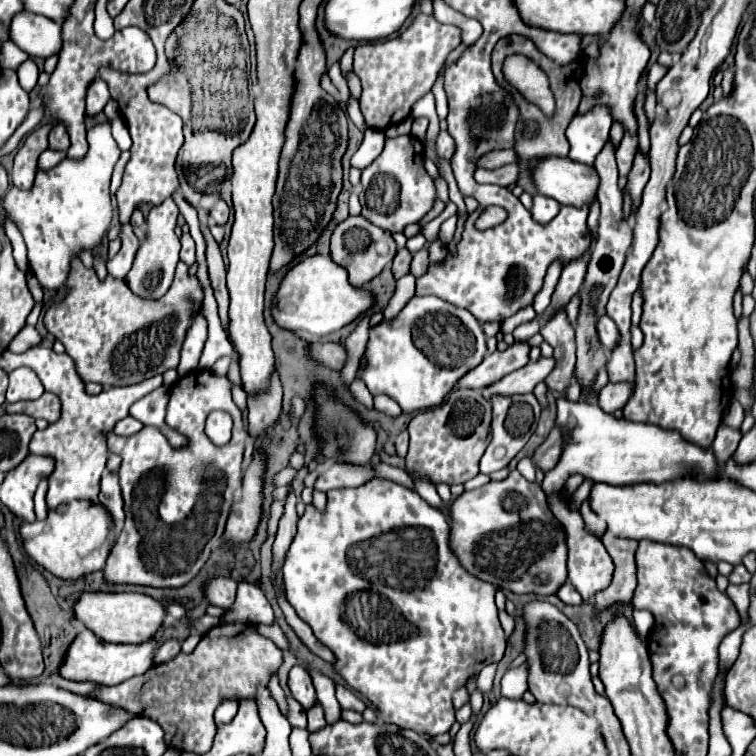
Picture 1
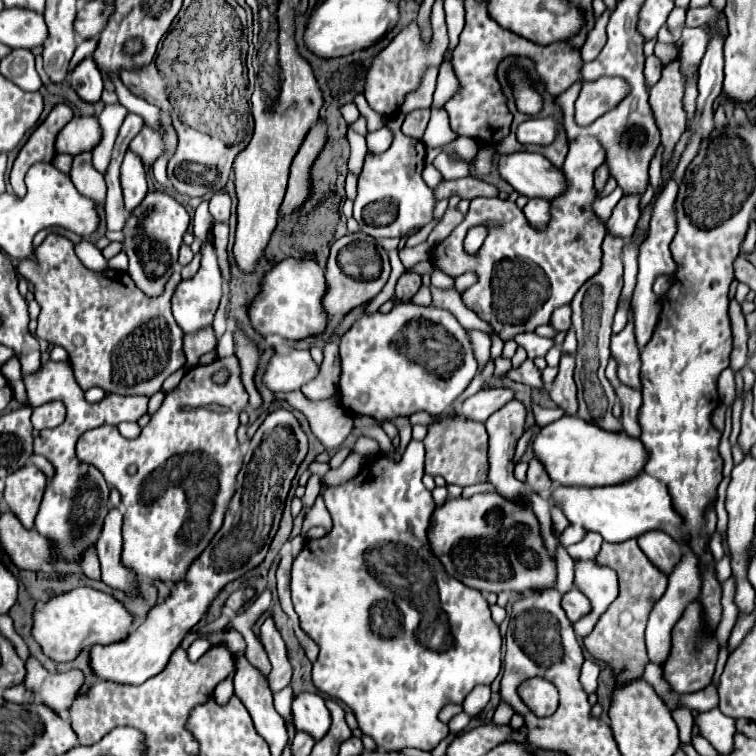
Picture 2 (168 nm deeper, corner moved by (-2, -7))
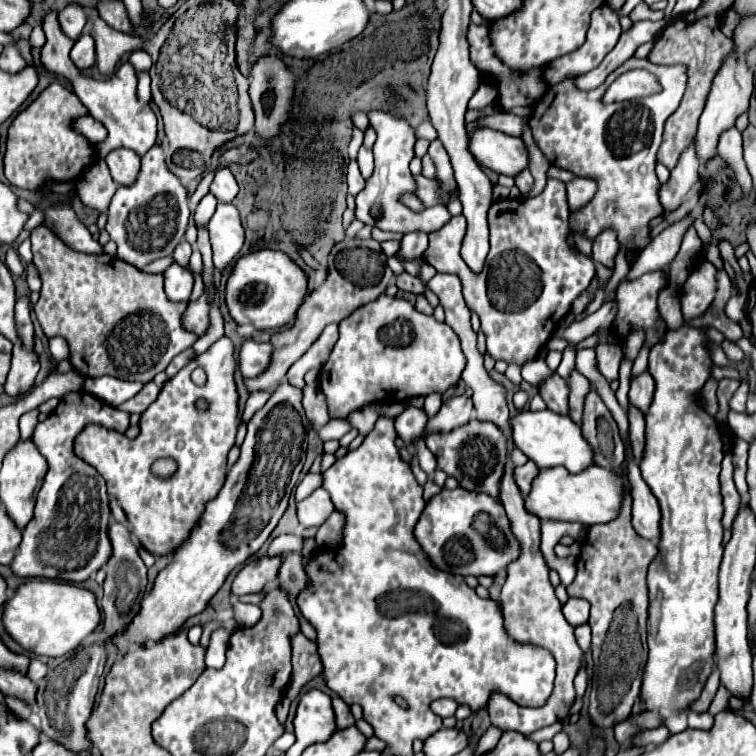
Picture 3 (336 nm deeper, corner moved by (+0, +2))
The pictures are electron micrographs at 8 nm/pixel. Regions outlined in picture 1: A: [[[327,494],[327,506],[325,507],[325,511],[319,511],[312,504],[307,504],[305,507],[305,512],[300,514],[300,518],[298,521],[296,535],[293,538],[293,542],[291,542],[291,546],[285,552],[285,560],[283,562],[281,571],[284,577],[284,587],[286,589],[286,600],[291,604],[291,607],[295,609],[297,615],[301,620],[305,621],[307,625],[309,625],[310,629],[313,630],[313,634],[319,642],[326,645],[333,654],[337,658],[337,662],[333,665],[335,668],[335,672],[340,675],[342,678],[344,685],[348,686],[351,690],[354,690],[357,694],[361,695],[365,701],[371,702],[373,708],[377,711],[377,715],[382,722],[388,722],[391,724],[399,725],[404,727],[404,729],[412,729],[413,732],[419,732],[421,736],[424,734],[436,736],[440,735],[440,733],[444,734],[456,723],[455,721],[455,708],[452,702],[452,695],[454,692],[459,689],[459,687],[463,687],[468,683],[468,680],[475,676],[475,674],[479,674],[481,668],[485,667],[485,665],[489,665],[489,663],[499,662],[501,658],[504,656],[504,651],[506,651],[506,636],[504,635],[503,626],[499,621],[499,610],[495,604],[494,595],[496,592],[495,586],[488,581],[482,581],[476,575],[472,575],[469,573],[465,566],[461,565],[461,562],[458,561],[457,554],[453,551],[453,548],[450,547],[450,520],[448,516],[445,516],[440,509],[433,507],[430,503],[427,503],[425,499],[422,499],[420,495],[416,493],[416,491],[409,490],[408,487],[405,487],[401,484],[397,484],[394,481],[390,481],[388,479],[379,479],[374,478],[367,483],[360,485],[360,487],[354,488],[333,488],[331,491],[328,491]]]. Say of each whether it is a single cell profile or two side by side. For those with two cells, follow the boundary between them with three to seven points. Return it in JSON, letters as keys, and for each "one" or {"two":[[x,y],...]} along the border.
{"A":"one"}

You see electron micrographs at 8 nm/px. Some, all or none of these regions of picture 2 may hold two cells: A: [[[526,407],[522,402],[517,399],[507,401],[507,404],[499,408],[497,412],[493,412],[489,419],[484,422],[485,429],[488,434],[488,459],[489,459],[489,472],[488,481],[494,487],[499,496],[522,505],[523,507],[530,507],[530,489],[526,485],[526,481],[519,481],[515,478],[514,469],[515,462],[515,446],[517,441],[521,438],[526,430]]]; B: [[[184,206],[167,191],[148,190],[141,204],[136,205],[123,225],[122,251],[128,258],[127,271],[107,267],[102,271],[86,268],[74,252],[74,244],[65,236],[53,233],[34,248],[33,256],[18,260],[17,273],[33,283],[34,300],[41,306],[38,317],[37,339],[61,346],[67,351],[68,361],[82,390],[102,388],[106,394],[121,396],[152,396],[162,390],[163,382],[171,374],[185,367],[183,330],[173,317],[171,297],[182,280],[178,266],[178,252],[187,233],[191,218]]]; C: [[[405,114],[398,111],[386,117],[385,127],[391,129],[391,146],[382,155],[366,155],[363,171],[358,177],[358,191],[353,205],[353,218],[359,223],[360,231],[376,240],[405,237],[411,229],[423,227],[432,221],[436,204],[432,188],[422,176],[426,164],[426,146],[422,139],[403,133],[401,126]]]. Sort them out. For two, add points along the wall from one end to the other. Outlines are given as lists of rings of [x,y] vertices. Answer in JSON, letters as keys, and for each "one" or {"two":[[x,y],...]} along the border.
{"A":"one","B":{"two":[[176,269],[164,283],[162,291],[153,296],[143,292],[127,271]]},"C":"one"}

